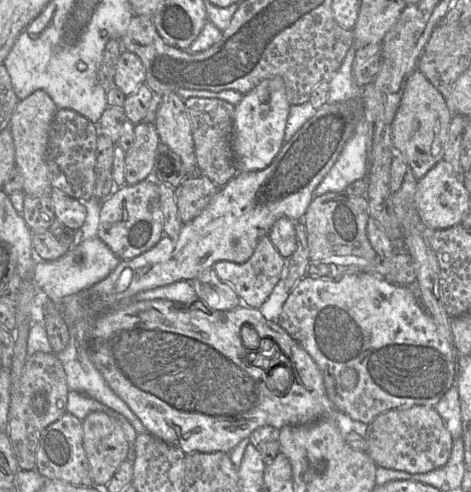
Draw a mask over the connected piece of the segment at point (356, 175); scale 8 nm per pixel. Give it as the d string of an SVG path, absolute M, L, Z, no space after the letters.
M363 118L358 122L351 138L346 142L337 160L313 191L313 198L328 192L343 192L352 182L367 178L367 125Z

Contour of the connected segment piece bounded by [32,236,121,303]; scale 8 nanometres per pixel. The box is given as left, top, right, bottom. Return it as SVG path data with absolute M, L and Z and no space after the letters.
M97 236L84 239L80 245L53 261L40 261L33 270L33 282L51 301L59 303L70 296L87 289L106 278L121 260Z

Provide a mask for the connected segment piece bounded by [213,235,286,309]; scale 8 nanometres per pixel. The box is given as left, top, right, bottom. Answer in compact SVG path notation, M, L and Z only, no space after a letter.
M266 235L260 239L254 253L245 263L237 264L230 261L219 261L213 265L213 270L222 281L229 283L235 289L241 303L258 309L279 281L285 265L286 260L278 253L269 236Z

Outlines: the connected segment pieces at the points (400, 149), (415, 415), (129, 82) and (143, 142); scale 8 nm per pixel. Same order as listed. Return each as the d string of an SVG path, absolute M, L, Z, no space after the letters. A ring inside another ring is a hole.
M417 69L411 72L389 131L392 148L407 161L417 180L443 159L452 116L444 96L425 75Z
M415 405L386 411L368 424L365 439L366 453L377 466L410 474L426 473L444 466L453 447L451 433L432 406Z
M123 50L116 66L114 86L125 96L129 96L145 83L145 80L146 71L140 58L132 52Z
M143 121L134 127L135 141L125 152L125 184L134 185L148 178L160 143L154 123Z

